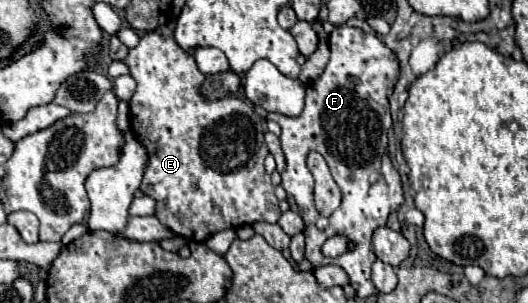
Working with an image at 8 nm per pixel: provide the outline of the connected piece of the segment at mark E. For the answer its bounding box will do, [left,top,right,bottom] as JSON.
[124,26,282,242]

